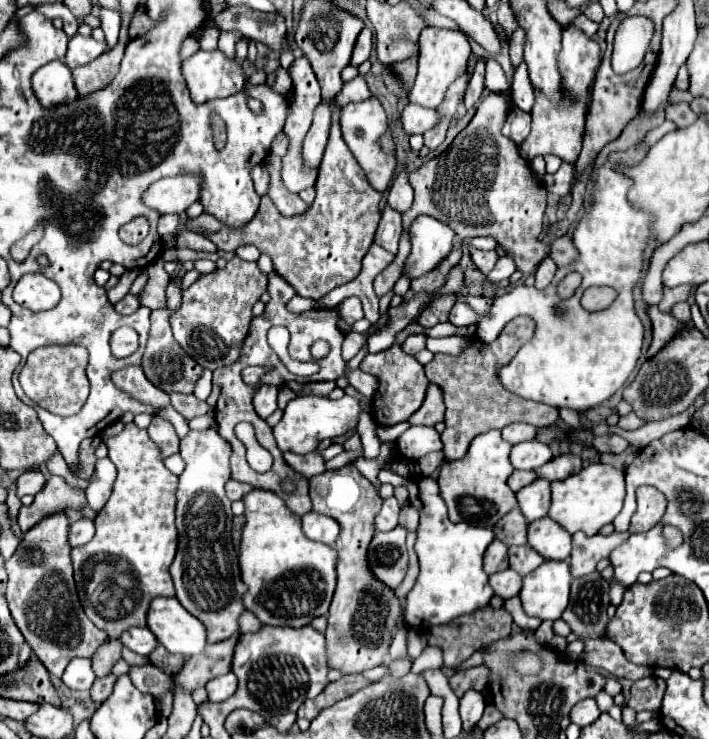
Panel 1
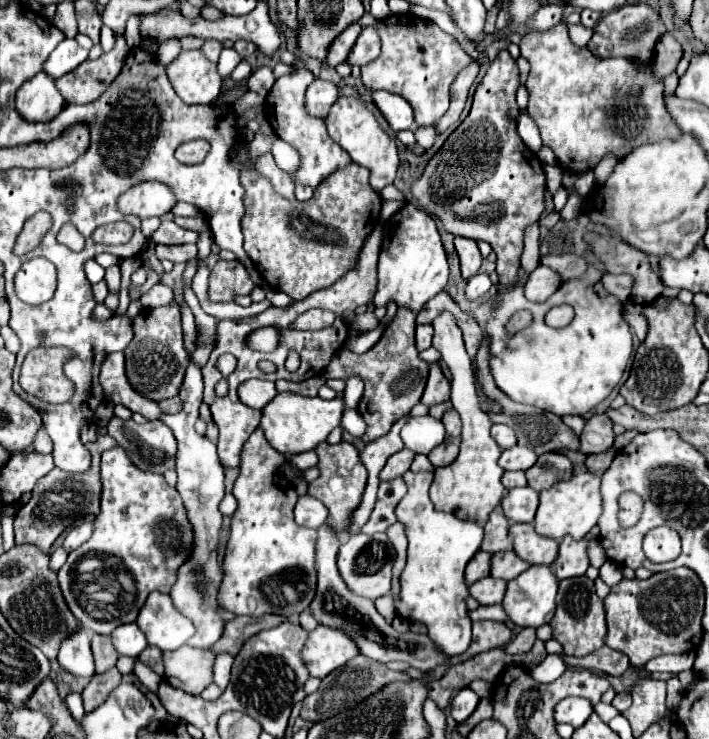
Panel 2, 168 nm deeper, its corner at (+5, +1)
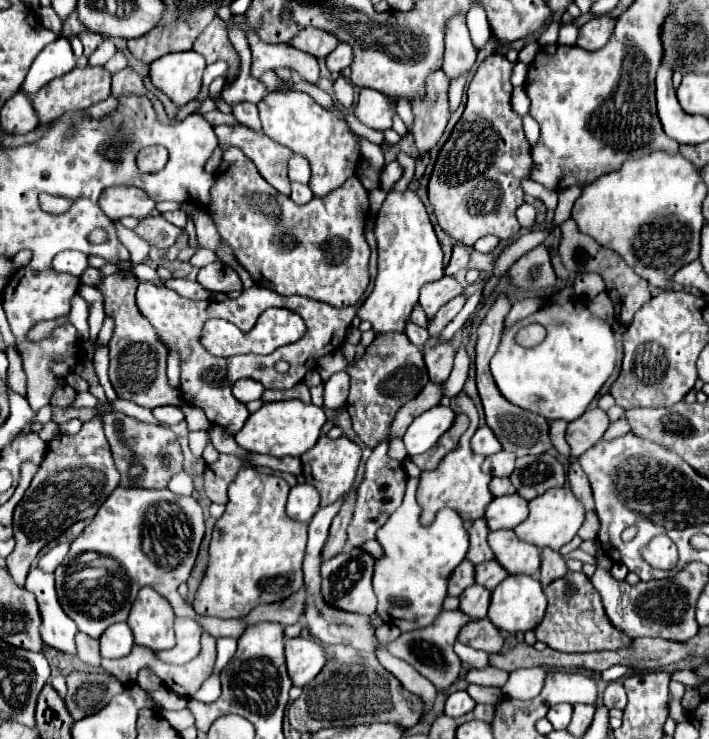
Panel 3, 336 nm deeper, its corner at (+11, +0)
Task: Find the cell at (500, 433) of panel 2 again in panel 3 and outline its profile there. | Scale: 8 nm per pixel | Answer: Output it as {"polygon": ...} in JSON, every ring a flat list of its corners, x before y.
{"polygon":[[488,427,476,429,476,433,474,433,472,439,470,439,470,447,472,447,472,451,474,451,476,455,484,455,484,457,494,455,494,453,498,453,498,451,502,449,500,441,498,441,496,435,492,433,492,429,488,429]]}

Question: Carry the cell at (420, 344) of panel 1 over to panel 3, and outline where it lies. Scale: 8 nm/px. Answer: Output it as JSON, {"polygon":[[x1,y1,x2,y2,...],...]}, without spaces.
{"polygon":[[412,321,406,325,406,329,404,329,404,335,410,339,410,343,414,343,416,347,424,347,426,345,426,341,428,341,428,333,426,333,426,329,424,327,418,327,418,325,414,325]]}

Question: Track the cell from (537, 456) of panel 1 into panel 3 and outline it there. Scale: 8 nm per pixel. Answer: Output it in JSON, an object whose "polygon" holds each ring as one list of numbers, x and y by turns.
{"polygon":[[500,451,496,455,486,457,482,463,482,469,484,469,484,473,488,473,492,477,510,477,512,469,514,469,514,459,516,457,512,453]]}

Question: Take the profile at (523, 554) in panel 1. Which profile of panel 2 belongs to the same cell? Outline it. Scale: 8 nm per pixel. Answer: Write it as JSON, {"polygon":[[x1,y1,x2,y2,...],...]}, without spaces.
{"polygon":[[512,550,510,552,496,552,492,556,492,568,490,568,490,576,494,578,502,578,502,580,512,580,518,574,522,574,524,570,528,570,532,564,522,560,520,556,516,556]]}

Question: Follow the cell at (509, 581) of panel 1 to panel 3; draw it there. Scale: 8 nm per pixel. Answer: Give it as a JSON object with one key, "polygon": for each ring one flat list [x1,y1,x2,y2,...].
{"polygon":[[472,585,460,595,460,611,466,613,470,619,484,619,488,605,490,605,490,591,480,589,480,585]]}

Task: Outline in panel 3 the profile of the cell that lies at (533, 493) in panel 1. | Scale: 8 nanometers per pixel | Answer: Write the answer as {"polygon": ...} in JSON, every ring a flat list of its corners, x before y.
{"polygon":[[516,493,508,497,496,497,486,507,486,515,484,515,490,531,514,529,526,517,528,517,528,501]]}

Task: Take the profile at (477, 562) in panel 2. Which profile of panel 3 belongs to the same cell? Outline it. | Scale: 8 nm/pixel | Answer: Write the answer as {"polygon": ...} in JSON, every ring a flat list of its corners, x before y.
{"polygon":[[464,559,448,579,448,595,458,597,470,585,474,585,474,565]]}

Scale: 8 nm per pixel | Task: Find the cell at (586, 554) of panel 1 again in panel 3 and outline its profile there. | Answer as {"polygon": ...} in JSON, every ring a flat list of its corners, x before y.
{"polygon":[[542,549,540,559,542,559,542,565,540,565,540,583,542,583,544,587,546,587,548,583,552,583,554,579,564,577,564,573,568,571,564,559,560,557,560,553,556,553,556,551,552,551,552,549]]}

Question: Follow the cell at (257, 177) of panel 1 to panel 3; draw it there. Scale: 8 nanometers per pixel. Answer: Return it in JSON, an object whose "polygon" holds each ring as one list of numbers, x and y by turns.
{"polygon":[[246,101,234,103,232,105,232,115,238,119,238,123,244,123,244,125,256,129,256,131,262,129,260,119,258,119,258,107,254,103,246,103]]}

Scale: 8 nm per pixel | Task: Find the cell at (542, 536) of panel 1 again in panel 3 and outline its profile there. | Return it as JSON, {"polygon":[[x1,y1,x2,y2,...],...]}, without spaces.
{"polygon":[[492,531,488,535,488,545,494,551,494,559,512,575,512,573,524,573,524,575,538,575,540,569,540,549,520,541,514,531]]}

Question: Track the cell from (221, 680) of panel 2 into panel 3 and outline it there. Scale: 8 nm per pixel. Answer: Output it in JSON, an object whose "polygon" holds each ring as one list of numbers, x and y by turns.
{"polygon":[[220,637,218,639,218,659,216,659,214,671,220,673,222,667,234,657,234,653,236,653,236,639,232,639,232,637]]}

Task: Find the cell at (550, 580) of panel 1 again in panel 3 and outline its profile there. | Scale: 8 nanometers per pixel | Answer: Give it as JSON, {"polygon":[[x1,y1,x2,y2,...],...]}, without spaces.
{"polygon":[[508,575,494,591,490,597,490,609,488,609,488,619,506,633,526,633,530,629,534,629,546,611,546,599,544,599,544,591,542,585,536,577,530,575]]}

